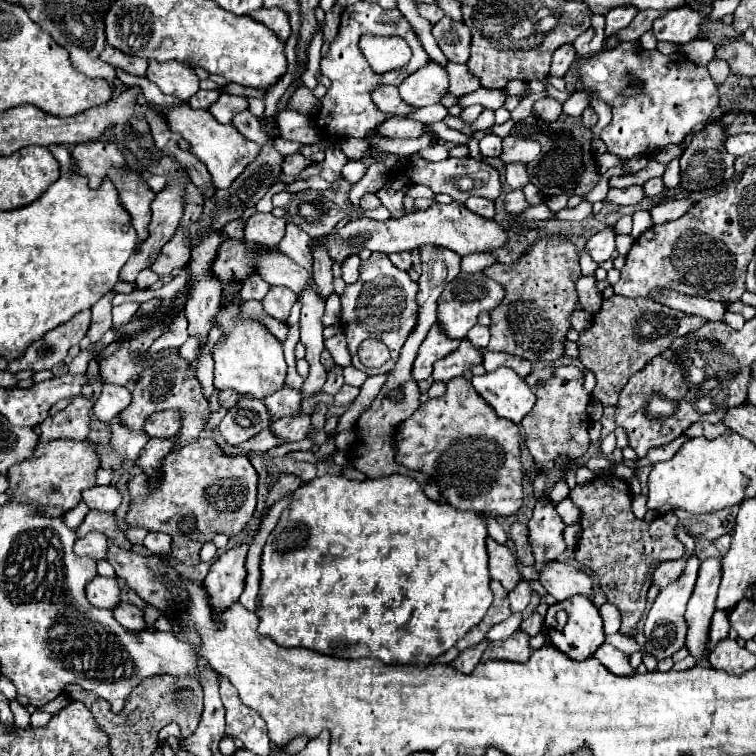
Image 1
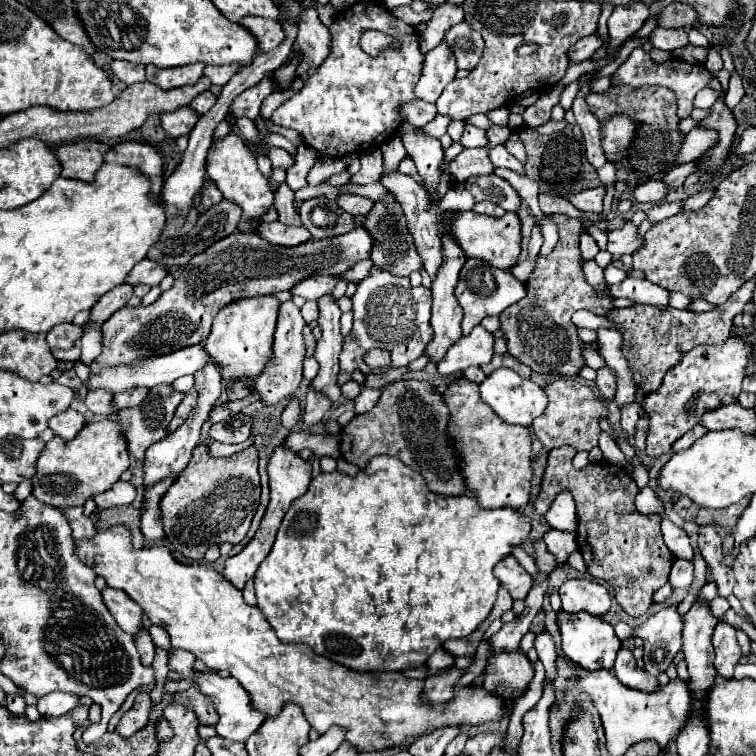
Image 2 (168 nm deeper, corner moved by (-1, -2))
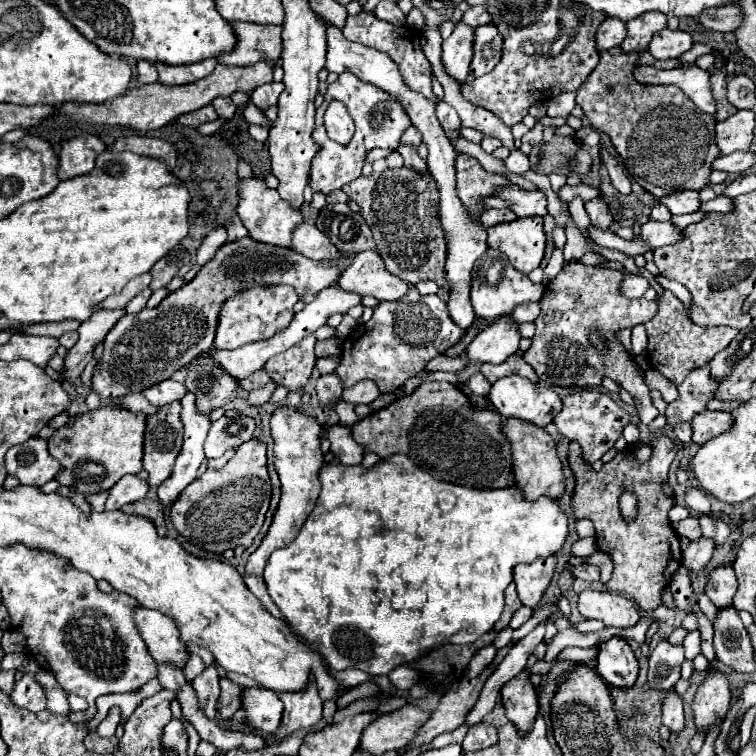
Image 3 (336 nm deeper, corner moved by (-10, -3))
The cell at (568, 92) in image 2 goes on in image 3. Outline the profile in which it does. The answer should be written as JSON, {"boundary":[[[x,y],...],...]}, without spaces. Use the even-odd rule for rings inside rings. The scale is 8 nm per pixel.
{"boundary":[[[646,12],[644,16],[638,16],[636,20],[630,20],[628,26],[628,34],[626,40],[620,44],[620,48],[624,48],[624,52],[632,52],[632,50],[646,50],[648,42],[652,40],[652,36],[660,30],[664,30],[668,24],[666,16],[660,16],[660,12]]]}

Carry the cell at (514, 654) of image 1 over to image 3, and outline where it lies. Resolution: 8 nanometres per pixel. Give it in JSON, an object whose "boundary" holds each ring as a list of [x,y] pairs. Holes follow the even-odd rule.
{"boundary":[[[522,672],[518,678],[512,678],[502,688],[500,694],[502,694],[506,718],[516,726],[516,730],[522,736],[528,734],[538,716],[538,698],[534,686],[530,684],[528,674]]]}

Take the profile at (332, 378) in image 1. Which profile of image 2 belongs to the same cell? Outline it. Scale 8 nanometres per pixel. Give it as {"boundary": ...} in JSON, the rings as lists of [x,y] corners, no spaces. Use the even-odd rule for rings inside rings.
{"boundary":[[[251,435],[250,438],[244,443],[239,444],[224,444],[219,442],[213,442],[209,444],[209,454],[213,457],[229,457],[234,453],[245,450],[250,445],[253,445],[254,438]]]}

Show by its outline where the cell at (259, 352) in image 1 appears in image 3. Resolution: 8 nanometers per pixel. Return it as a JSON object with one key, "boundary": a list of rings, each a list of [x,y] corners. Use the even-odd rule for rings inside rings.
{"boundary":[[[256,286],[248,288],[244,292],[238,292],[236,296],[228,298],[218,314],[218,326],[216,326],[216,348],[240,348],[248,342],[258,342],[274,336],[280,328],[286,328],[294,316],[294,304],[298,302],[298,294],[292,286]]]}

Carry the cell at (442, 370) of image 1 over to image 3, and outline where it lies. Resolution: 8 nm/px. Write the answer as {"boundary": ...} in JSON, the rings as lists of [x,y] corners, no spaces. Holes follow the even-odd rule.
{"boundary":[[[506,314],[498,322],[484,328],[474,338],[474,342],[466,350],[466,356],[468,356],[468,360],[502,364],[508,356],[518,352],[520,340],[522,340],[522,336],[520,336],[518,324]]]}

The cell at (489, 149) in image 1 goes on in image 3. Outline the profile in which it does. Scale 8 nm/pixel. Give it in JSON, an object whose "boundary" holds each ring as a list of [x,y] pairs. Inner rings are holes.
{"boundary":[[[512,150],[512,154],[506,158],[506,166],[514,174],[524,174],[524,172],[530,170],[530,160],[520,150]]]}

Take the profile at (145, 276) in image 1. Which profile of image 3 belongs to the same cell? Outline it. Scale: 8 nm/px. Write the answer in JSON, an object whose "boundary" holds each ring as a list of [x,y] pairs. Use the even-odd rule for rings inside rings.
{"boundary":[[[146,288],[146,290],[138,292],[138,294],[136,294],[136,296],[134,296],[134,298],[128,302],[126,312],[140,312],[140,310],[146,306],[146,302],[148,302],[150,294],[152,294],[152,290],[150,290],[150,288]]]}

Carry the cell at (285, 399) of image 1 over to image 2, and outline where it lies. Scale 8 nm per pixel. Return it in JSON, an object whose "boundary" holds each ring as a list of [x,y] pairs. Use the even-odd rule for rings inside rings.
{"boundary":[[[285,301],[279,307],[279,317],[277,317],[277,329],[275,329],[275,343],[273,343],[273,351],[275,351],[275,359],[267,365],[267,371],[263,371],[263,375],[259,379],[255,379],[255,393],[261,397],[263,405],[277,405],[285,399],[291,397],[291,393],[297,391],[299,383],[301,383],[301,369],[303,369],[303,353],[305,353],[305,345],[303,345],[303,337],[301,337],[301,329],[305,327],[305,321],[299,313],[299,307],[295,307],[293,301]]]}

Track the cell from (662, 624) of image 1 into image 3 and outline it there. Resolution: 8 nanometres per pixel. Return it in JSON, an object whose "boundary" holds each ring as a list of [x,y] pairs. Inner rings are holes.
{"boundary":[[[668,640],[660,642],[650,654],[648,684],[650,688],[668,692],[680,678],[680,664],[684,662],[684,648],[672,646]]]}

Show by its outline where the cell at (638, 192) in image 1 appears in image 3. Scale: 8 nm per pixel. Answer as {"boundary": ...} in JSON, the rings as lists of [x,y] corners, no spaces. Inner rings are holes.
{"boundary":[[[684,190],[684,192],[674,192],[672,196],[664,196],[660,198],[660,202],[664,206],[668,206],[668,210],[672,214],[692,214],[700,208],[700,196],[696,190]]]}

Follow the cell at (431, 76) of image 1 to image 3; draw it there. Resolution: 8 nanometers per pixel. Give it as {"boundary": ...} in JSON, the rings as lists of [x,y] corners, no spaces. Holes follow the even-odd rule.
{"boundary":[[[458,22],[454,32],[442,44],[442,62],[448,74],[460,82],[466,82],[468,66],[472,60],[472,44],[474,44],[474,28],[464,22]]]}

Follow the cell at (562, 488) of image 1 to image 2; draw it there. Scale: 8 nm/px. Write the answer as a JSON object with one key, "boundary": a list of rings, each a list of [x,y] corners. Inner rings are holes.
{"boundary":[[[561,491],[555,501],[551,503],[549,511],[545,513],[545,519],[551,527],[561,531],[575,531],[577,529],[577,513],[575,513],[575,501],[569,495],[569,491]]]}

